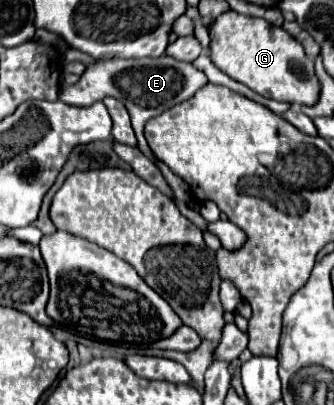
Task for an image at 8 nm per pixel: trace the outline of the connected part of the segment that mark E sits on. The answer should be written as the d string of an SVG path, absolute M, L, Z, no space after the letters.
M168 55L156 57L156 59L116 59L116 61L96 61L86 65L80 81L70 87L62 87L58 99L66 105L76 107L88 107L96 101L102 101L104 97L118 99L130 113L132 127L136 131L138 149L142 151L154 164L156 159L145 139L144 123L166 109L174 107L176 103L182 103L190 99L198 89L202 89L208 83L208 77L196 69L192 63L176 61Z

